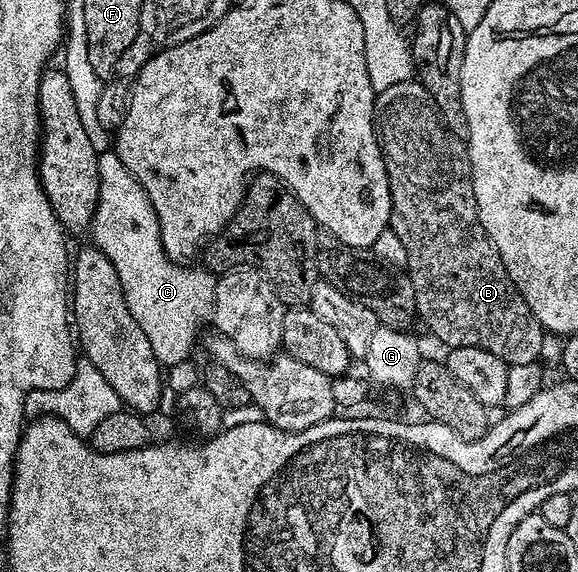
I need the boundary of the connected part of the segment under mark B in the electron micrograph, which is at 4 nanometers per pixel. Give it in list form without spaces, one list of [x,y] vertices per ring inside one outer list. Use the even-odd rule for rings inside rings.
[[[413,78],[376,93],[373,130],[377,133],[377,144],[385,160],[391,190],[389,228],[399,236],[406,250],[404,267],[409,270],[407,284],[415,290],[420,323],[425,323],[433,331],[434,338],[445,343],[446,349],[473,346],[488,350],[495,354],[495,358],[503,358],[508,365],[538,363],[542,359],[540,356],[545,348],[547,333],[511,282],[499,258],[499,250],[495,250],[483,230],[477,213],[466,141],[447,130],[431,94],[427,94],[427,90],[423,90],[423,86]]]

